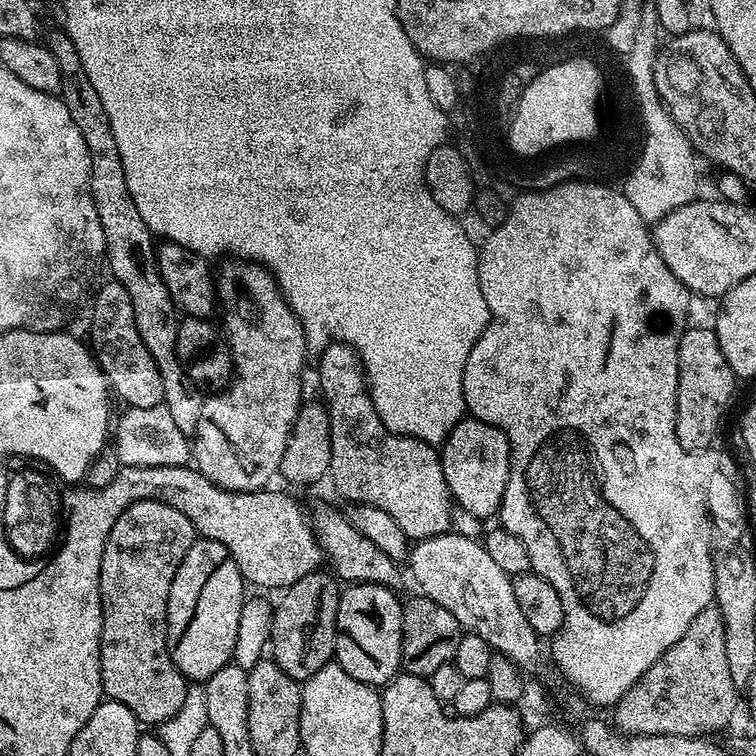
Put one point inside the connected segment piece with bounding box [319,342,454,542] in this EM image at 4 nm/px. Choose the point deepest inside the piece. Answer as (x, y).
(369, 464)

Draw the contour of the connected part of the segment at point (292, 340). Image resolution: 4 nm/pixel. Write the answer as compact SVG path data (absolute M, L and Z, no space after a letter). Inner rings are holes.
M228 258L221 264L224 265L220 272L218 268L215 281L222 312L224 308L222 332L232 352L233 373L227 388L205 399L198 418L198 430L190 440L190 460L203 476L210 478L210 482L219 488L231 492L258 492L267 489L272 475L275 477L279 473L287 439L302 405L300 379L304 376L304 359L310 355L310 349L298 318L280 293L276 277L264 265L239 258Z

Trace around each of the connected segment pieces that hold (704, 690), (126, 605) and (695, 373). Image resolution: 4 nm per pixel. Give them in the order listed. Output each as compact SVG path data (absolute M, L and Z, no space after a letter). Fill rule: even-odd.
M713 606L702 610L690 627L646 674L614 705L616 720L614 724L626 736L653 736L654 734L670 734L671 736L699 736L707 737L716 734L719 728L724 728L732 720L736 712L736 695L738 689L734 678L730 678L730 669L726 663L726 630L722 622L719 608Z
M134 502L106 538L100 571L100 673L104 696L130 710L141 725L165 724L182 710L190 682L170 658L168 599L174 574L198 538L186 514L162 502Z
M685 327L678 346L678 390L676 391L676 433L678 442L689 450L704 450L720 432L720 423L732 404L738 377L732 371L722 346L718 346L715 327Z

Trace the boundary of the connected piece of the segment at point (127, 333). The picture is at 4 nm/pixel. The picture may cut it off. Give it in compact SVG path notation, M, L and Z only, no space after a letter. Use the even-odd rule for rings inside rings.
M108 278L100 289L95 289L92 300L92 340L90 351L96 363L108 379L109 389L116 392L129 408L153 408L164 403L162 394L162 374L158 374L158 366L154 358L150 358L150 350L146 350L146 342L142 342L142 334L138 334L138 326L134 326L134 302L130 302L130 294L126 294L126 286L117 280Z

